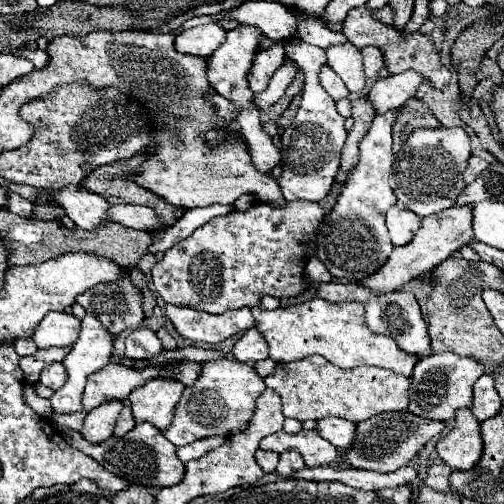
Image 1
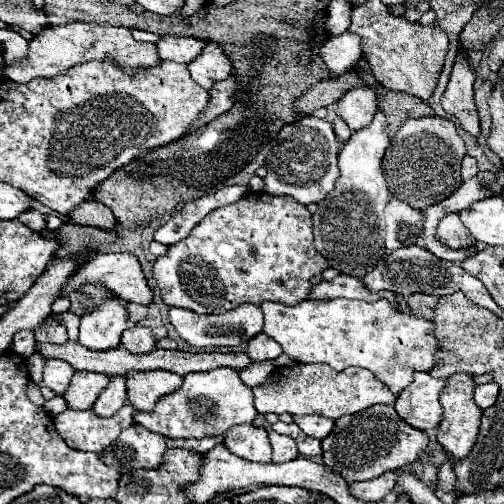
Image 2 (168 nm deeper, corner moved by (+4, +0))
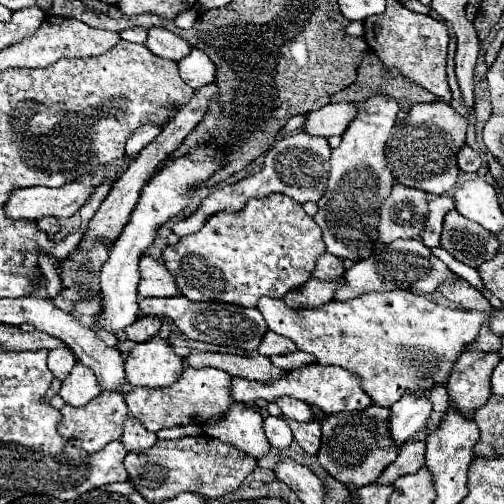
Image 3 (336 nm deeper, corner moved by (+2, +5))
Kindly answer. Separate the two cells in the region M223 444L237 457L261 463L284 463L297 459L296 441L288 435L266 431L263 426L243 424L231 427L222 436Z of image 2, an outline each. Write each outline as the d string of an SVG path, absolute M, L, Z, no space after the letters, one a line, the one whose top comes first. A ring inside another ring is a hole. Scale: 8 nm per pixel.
M243 424L231 427L222 436L223 444L237 457L248 461L272 462L272 449L268 434L263 426Z
M273 430L268 431L267 434L273 451L272 462L284 463L298 458L299 452L296 441L292 437L276 433Z

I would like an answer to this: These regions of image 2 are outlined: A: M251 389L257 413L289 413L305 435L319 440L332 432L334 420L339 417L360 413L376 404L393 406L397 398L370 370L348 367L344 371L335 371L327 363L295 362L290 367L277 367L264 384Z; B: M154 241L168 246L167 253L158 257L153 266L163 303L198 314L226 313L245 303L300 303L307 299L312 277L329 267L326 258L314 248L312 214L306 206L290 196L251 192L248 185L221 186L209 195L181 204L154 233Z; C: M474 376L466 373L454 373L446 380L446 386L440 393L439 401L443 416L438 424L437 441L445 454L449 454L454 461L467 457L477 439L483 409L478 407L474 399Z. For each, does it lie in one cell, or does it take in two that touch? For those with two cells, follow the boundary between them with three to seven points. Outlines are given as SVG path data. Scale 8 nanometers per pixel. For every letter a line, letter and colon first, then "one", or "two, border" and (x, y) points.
A: two, border (293, 415), (314, 413), (333, 420)
B: two, border (249, 191), (237, 200), (219, 206), (206, 214), (186, 236), (168, 246)
C: one

